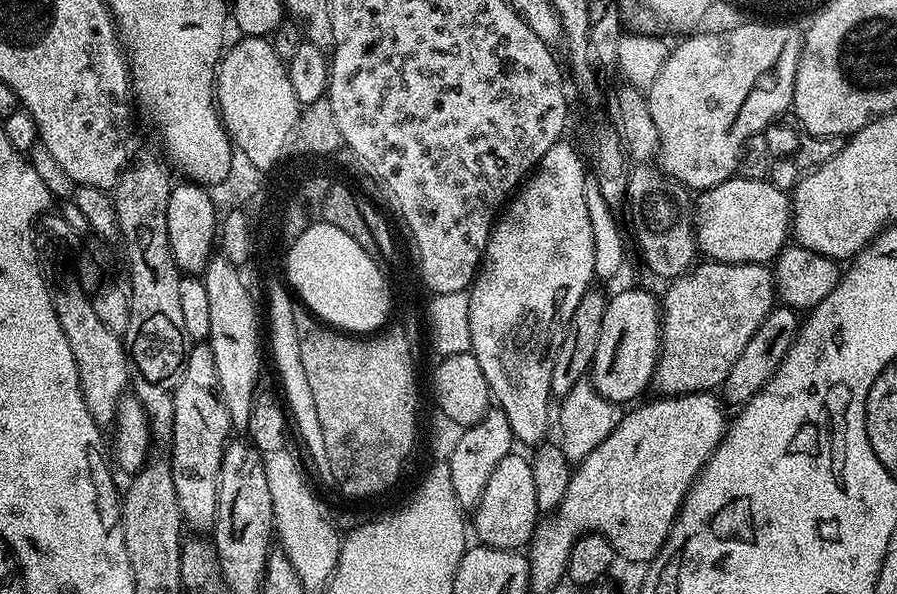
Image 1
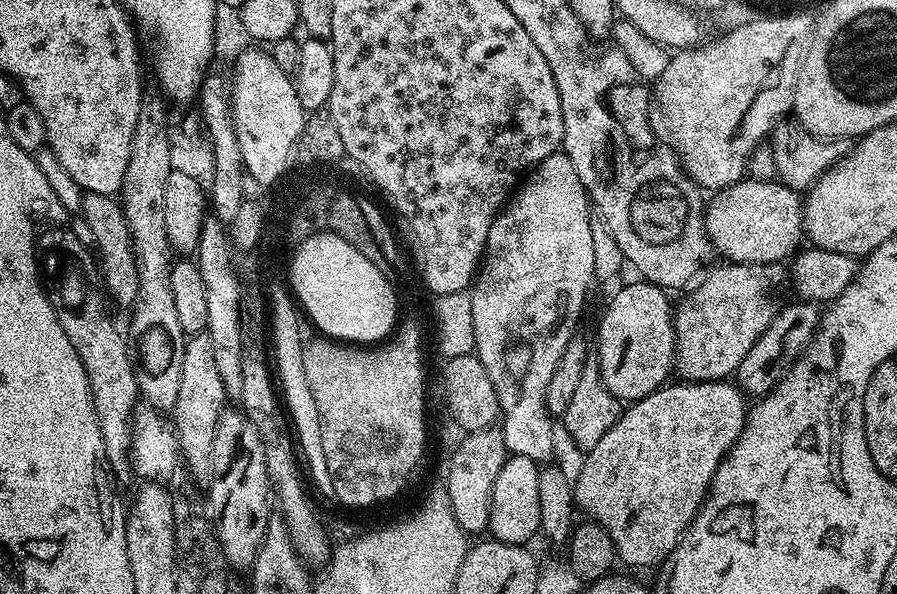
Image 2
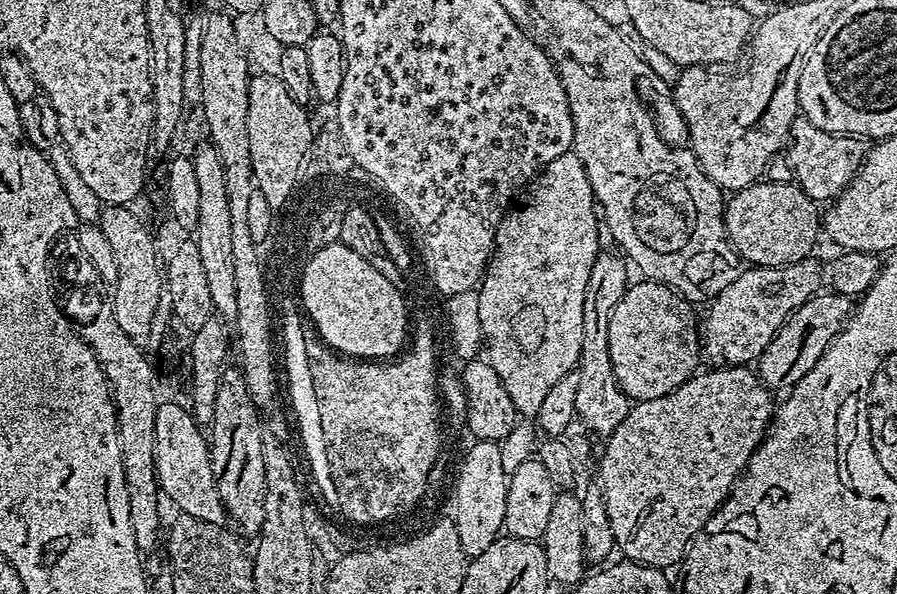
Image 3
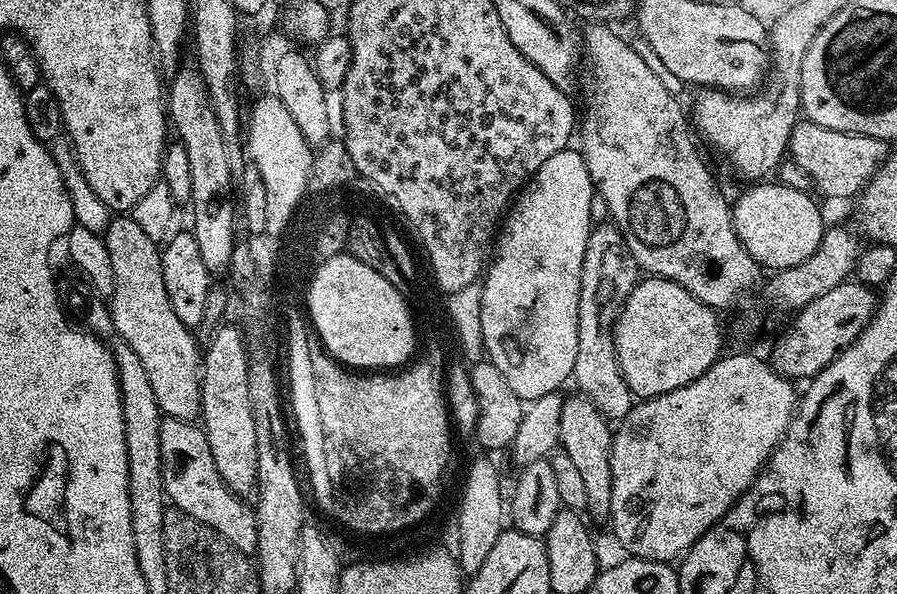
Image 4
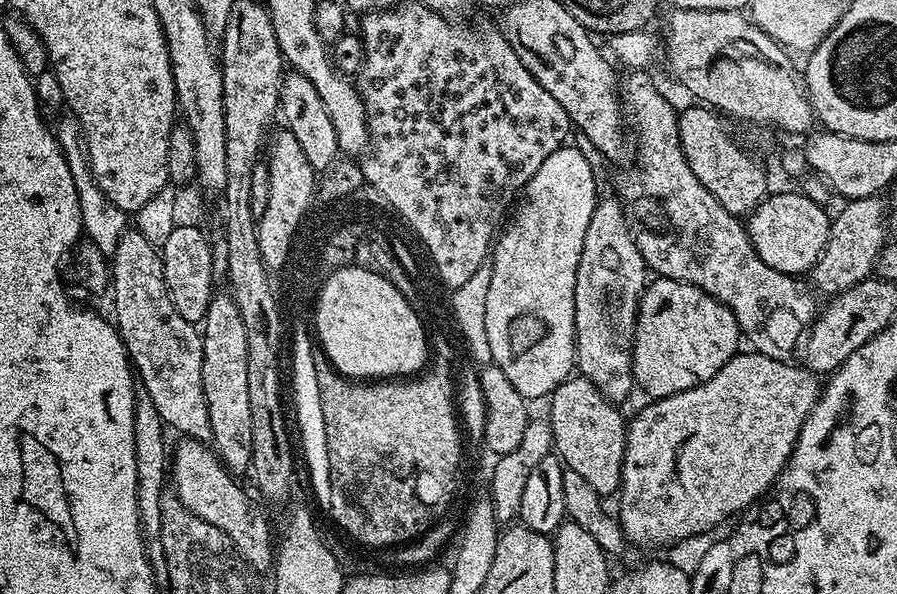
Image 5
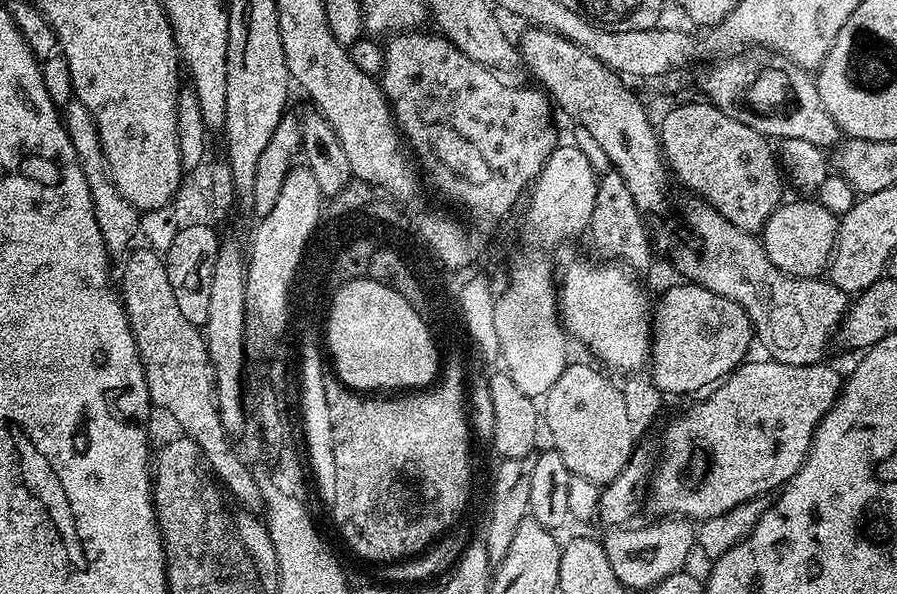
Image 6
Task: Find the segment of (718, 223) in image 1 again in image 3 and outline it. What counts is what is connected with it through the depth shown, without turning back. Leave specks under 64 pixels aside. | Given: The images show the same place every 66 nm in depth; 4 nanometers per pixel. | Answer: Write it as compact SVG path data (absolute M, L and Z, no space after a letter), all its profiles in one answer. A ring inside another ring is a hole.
M757 182L744 188L741 192L733 192L727 197L724 206L724 229L728 232L728 243L741 261L758 268L770 266L786 266L799 260L809 259L812 247L816 244L816 232L821 231L822 220L816 216L817 201L812 200L795 183L770 184Z

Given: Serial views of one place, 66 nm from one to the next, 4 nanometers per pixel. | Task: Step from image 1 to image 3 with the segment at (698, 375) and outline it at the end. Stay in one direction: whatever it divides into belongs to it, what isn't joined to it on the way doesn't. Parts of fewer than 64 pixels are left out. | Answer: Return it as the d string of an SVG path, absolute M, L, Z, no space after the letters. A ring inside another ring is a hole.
M815 258L799 260L786 266L770 266L769 268L758 268L748 266L737 271L736 279L731 280L707 305L708 313L699 325L700 343L702 345L702 356L705 361L709 360L709 365L717 368L735 368L737 366L748 366L753 363L766 346L774 338L774 334L786 322L786 318L802 302L806 302L810 297L817 295L821 291L820 285L820 264Z

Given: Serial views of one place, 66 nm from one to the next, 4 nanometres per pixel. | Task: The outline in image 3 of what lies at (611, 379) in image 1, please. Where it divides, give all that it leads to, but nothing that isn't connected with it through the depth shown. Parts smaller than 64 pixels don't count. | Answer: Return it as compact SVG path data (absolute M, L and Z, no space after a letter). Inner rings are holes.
M646 279L639 283L629 283L625 288L618 306L610 313L608 327L610 366L614 368L618 386L632 402L670 394L685 384L702 364L698 320L692 317L693 309L680 293L664 284Z

